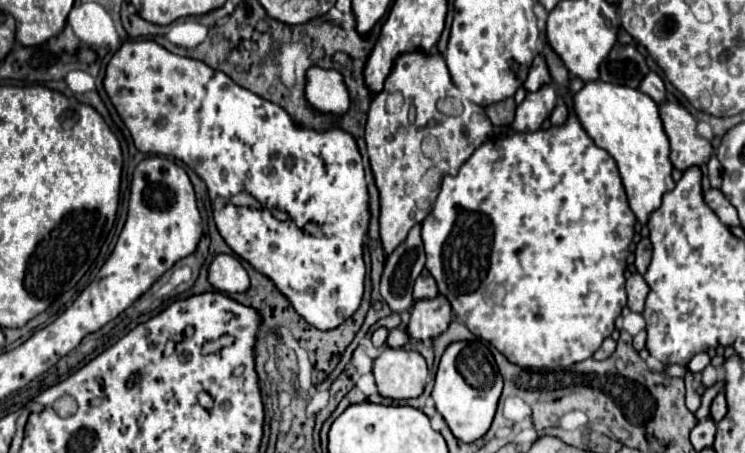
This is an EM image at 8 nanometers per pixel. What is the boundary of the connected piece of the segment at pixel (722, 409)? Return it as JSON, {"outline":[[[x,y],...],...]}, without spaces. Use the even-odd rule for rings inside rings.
{"outline":[[[719,392],[719,394],[713,398],[713,402],[711,402],[711,418],[713,418],[715,422],[719,422],[725,414],[727,414],[725,394],[723,394],[723,392]]]}

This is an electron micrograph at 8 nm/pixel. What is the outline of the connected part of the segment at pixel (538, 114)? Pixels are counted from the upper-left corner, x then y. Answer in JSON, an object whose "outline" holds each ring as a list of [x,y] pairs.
{"outline":[[[545,84],[537,92],[529,92],[525,100],[517,106],[515,122],[511,124],[511,128],[519,132],[539,130],[543,120],[549,118],[549,114],[553,112],[555,104],[557,104],[557,92],[553,84]]]}

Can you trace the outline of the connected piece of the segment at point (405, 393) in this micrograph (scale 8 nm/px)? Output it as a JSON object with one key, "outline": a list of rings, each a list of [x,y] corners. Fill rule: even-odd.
{"outline":[[[383,346],[373,362],[373,376],[381,396],[391,400],[417,398],[425,388],[427,364],[415,350]]]}

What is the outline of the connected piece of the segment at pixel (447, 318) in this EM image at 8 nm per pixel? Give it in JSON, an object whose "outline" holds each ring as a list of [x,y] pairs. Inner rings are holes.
{"outline":[[[445,296],[417,300],[411,308],[411,322],[407,326],[409,336],[415,340],[433,340],[451,324],[451,304]]]}

